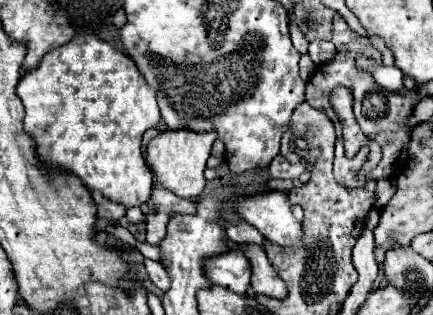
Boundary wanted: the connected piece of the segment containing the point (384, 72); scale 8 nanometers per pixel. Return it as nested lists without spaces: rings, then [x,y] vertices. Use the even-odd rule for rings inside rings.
[[[358,57],[358,65],[362,65],[364,69],[368,69],[374,77],[374,81],[388,89],[388,91],[402,91],[402,71],[398,67],[386,67],[386,65],[380,65],[380,67],[374,67],[372,61],[368,61],[366,57]]]

